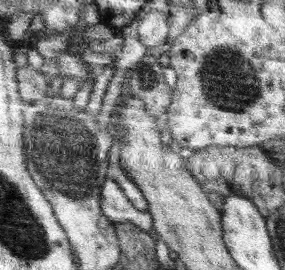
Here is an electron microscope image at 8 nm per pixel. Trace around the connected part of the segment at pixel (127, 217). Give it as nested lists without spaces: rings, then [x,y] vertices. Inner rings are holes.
[[[111,179],[104,180],[102,191],[104,215],[115,222],[130,221],[144,231],[153,230],[153,219],[148,211],[136,209],[126,197],[123,189]]]

